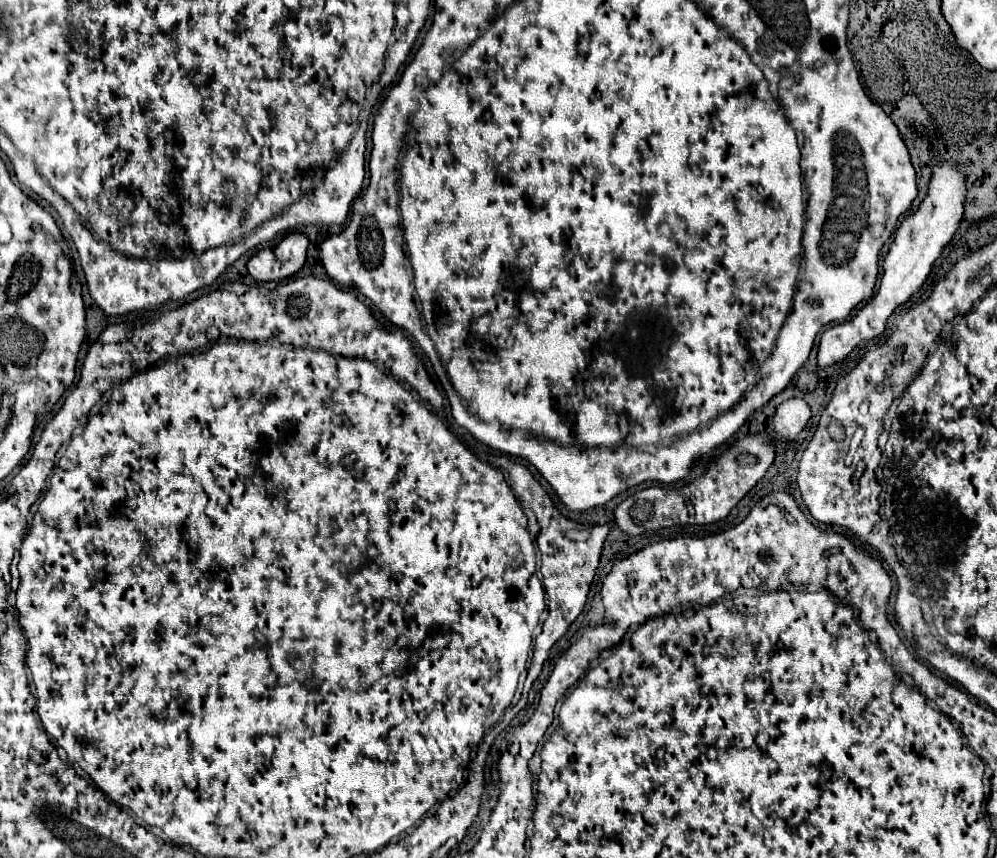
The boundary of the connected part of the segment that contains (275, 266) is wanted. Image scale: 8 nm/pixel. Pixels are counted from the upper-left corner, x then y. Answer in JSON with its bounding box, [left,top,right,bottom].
[247,234,309,282]

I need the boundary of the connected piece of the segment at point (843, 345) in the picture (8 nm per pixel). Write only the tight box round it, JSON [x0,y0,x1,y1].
[819,164,965,368]

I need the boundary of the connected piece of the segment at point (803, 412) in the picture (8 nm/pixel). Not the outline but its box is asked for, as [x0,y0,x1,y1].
[773,398,811,440]

